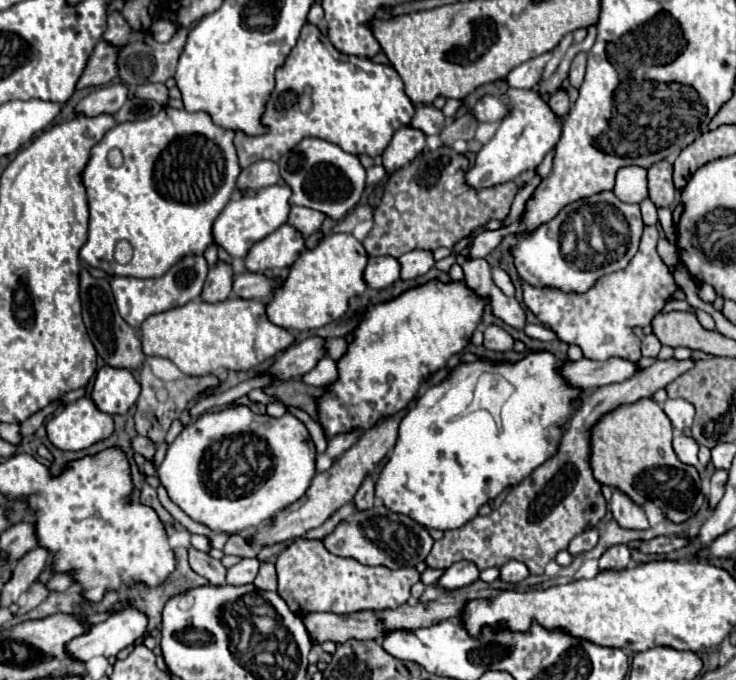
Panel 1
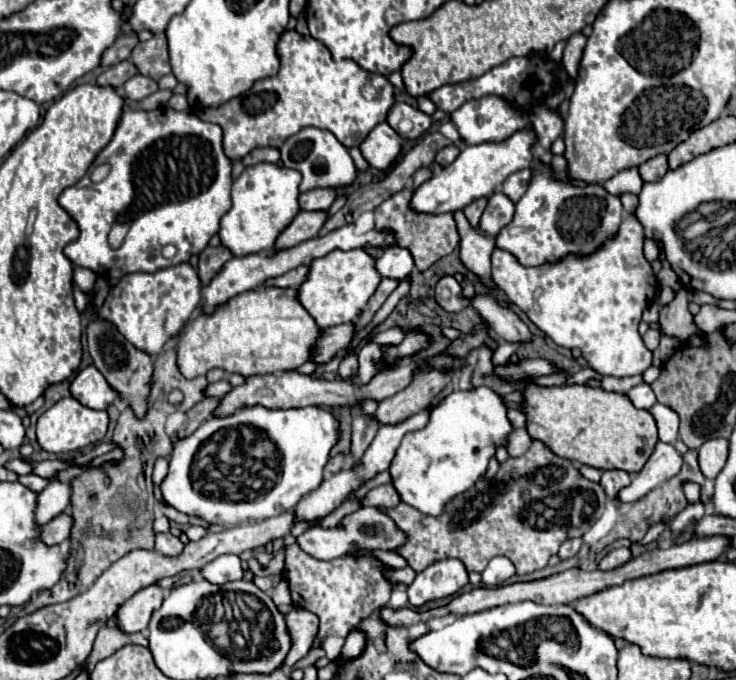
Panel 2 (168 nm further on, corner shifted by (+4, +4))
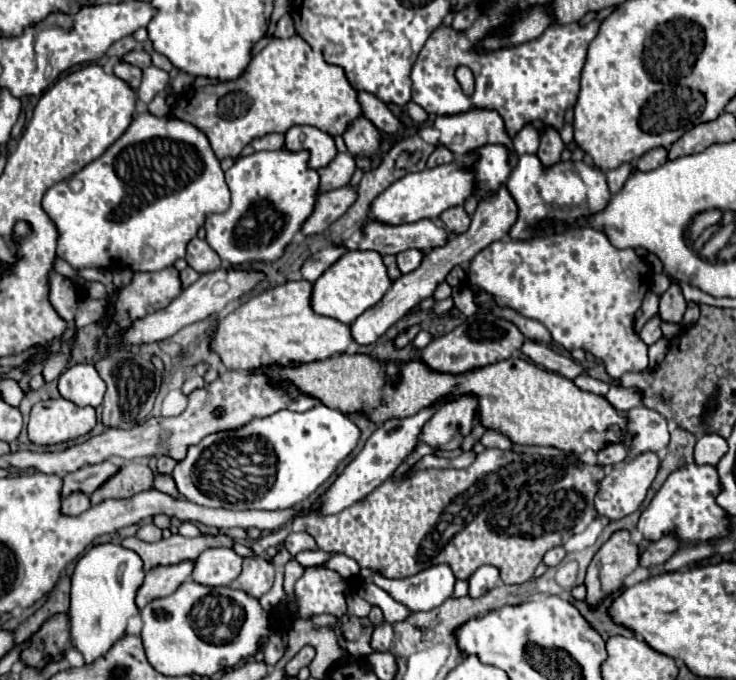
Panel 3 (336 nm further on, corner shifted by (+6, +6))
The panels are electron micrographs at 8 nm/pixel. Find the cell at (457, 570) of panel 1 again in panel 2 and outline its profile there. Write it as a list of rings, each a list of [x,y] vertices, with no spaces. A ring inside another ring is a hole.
[[[443,559],[415,575],[413,583],[407,585],[407,597],[411,607],[419,609],[429,601],[455,595],[467,583],[469,579],[463,563],[459,559]]]

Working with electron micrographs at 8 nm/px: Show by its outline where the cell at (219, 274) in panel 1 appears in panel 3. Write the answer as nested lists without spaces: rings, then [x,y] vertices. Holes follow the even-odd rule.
[[[193,239],[187,245],[187,255],[185,255],[189,267],[193,267],[197,273],[207,273],[207,271],[215,271],[223,265],[221,257],[201,239]]]

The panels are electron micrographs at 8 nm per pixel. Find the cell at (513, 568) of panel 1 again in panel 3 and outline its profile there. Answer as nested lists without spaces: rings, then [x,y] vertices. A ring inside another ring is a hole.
[[[483,565],[469,579],[469,595],[481,597],[489,589],[493,589],[497,581],[499,581],[499,569],[493,565]]]

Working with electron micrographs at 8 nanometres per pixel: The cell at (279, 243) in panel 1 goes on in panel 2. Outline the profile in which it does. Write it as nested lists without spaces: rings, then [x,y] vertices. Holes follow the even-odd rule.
[[[301,211],[291,221],[291,225],[279,235],[275,247],[289,249],[289,247],[295,247],[307,239],[317,237],[317,233],[325,221],[327,221],[327,211]]]

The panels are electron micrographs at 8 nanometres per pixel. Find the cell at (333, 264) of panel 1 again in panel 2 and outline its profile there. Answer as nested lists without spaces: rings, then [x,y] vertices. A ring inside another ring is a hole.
[[[337,249],[311,263],[307,281],[299,287],[299,301],[317,321],[317,325],[325,329],[355,321],[361,309],[367,305],[373,291],[377,289],[379,281],[381,275],[377,275],[375,257],[371,257],[365,249],[353,249],[353,251]]]

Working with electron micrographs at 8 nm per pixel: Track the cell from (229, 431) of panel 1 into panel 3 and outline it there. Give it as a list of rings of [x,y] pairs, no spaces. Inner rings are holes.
[[[323,403],[315,405],[309,411],[277,411],[269,417],[251,419],[247,425],[233,431],[217,431],[207,435],[199,445],[187,449],[183,461],[179,461],[173,469],[173,479],[177,483],[179,493],[205,507],[223,507],[223,509],[283,509],[293,507],[305,501],[311,493],[323,485],[335,467],[353,451],[359,439],[359,429],[347,415],[337,409],[331,409]]]

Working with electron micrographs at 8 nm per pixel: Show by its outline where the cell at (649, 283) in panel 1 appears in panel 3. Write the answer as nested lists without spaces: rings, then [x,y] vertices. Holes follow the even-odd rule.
[[[571,227],[567,231],[549,233],[545,237],[515,241],[501,239],[479,251],[467,269],[467,287],[483,289],[495,297],[497,305],[511,307],[525,317],[543,323],[551,339],[565,349],[583,349],[603,361],[605,371],[611,379],[619,379],[625,373],[645,371],[649,365],[647,345],[633,331],[635,313],[641,307],[645,293],[651,287],[651,271],[637,257],[633,249],[617,249],[603,231],[593,227]]]

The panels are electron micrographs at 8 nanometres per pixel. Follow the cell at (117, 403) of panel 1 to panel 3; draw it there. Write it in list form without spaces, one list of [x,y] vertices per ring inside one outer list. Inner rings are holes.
[[[81,363],[61,373],[59,393],[79,407],[99,407],[105,395],[105,383],[93,365]]]

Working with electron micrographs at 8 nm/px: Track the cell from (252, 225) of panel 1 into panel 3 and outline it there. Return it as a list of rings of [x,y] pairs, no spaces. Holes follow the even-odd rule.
[[[287,149],[279,151],[259,151],[247,157],[239,157],[239,161],[225,171],[227,185],[231,189],[231,207],[225,213],[217,213],[207,217],[205,231],[207,243],[217,251],[217,255],[231,263],[233,267],[251,265],[253,261],[275,261],[283,255],[285,245],[291,237],[301,229],[305,219],[311,215],[315,205],[315,191],[319,185],[317,171],[307,169],[307,153],[287,153]]]

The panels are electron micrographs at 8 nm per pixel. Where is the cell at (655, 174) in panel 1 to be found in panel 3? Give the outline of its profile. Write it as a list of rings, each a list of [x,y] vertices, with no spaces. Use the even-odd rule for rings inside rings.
[[[659,147],[659,149],[651,149],[647,151],[639,161],[637,161],[637,169],[639,171],[653,171],[657,167],[661,167],[667,161],[667,149]]]

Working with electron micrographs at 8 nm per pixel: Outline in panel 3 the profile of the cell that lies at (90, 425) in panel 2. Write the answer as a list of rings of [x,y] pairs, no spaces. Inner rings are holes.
[[[69,399],[39,401],[31,409],[29,439],[35,445],[57,445],[87,435],[97,425],[93,407],[79,407]]]

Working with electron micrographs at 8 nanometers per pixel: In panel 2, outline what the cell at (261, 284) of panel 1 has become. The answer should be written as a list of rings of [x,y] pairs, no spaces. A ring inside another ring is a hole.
[[[301,265],[277,279],[269,279],[265,285],[275,285],[275,287],[299,287],[305,279],[307,279],[307,273],[309,273],[309,265]]]

